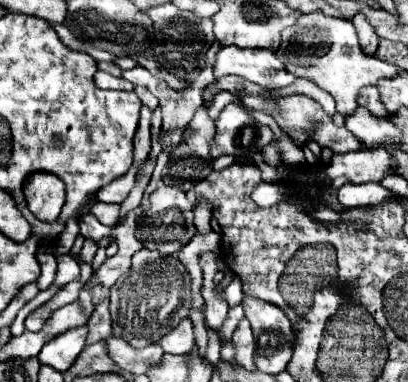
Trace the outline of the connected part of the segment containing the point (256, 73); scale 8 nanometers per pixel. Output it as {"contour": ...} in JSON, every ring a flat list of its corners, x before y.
{"contour":[[226,46,218,52,214,64,214,76,236,74,254,84,260,84,266,90,276,90,290,84,290,72,282,68,274,50,242,50,234,46]]}

